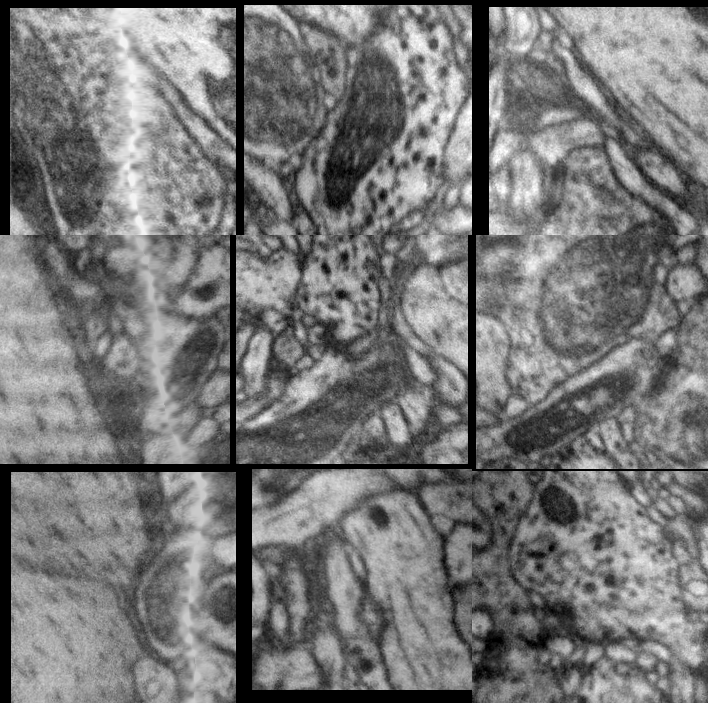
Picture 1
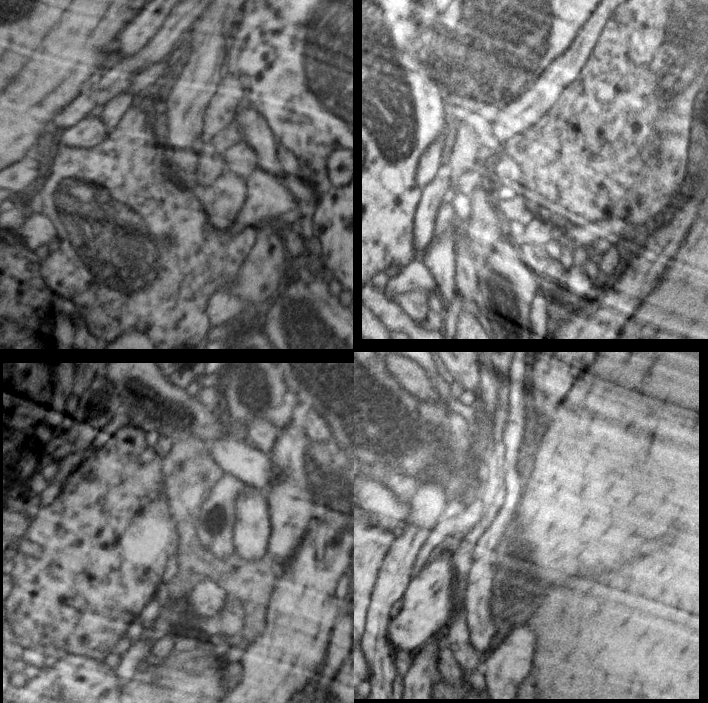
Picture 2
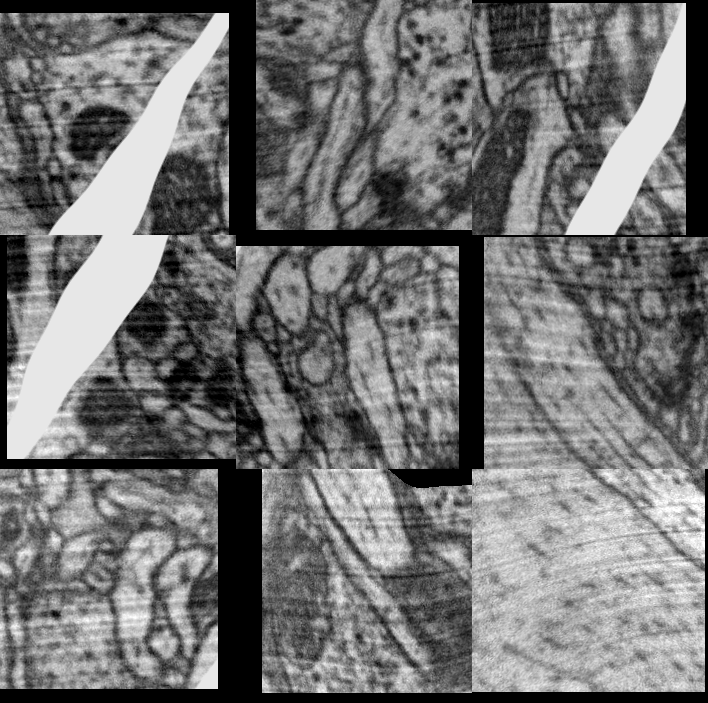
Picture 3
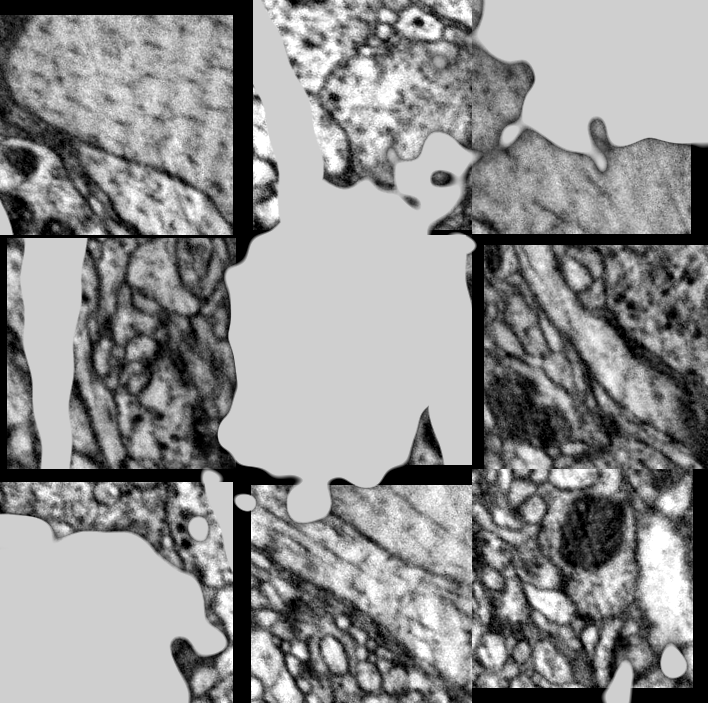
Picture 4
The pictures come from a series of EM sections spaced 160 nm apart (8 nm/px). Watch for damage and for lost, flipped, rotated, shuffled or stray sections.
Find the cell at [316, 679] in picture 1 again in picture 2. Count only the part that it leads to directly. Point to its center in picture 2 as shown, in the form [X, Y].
[353, 684]

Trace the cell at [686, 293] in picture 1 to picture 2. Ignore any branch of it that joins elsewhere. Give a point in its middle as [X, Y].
[40, 230]

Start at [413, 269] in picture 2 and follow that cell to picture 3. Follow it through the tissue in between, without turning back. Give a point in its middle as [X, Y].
[164, 642]

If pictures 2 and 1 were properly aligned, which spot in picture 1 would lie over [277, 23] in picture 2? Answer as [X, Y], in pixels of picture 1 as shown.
[437, 57]

